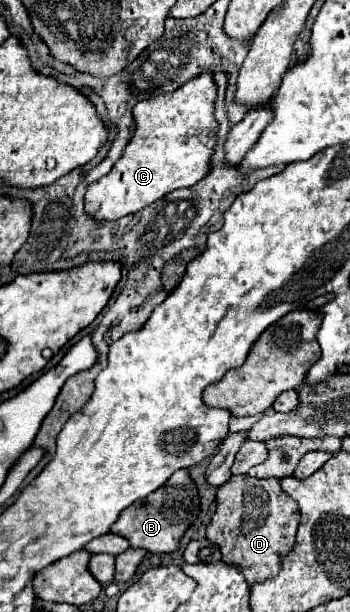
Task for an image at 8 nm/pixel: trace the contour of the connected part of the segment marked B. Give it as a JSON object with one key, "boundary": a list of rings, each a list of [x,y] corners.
{"boundary":[[[178,470],[162,488],[150,494],[150,498],[144,498],[142,502],[134,502],[134,506],[128,506],[126,510],[122,510],[122,518],[114,522],[110,532],[124,536],[132,548],[142,548],[152,554],[174,552],[178,548],[180,538],[188,530],[188,526],[196,520],[198,512],[200,512],[198,490],[188,470]]]}

